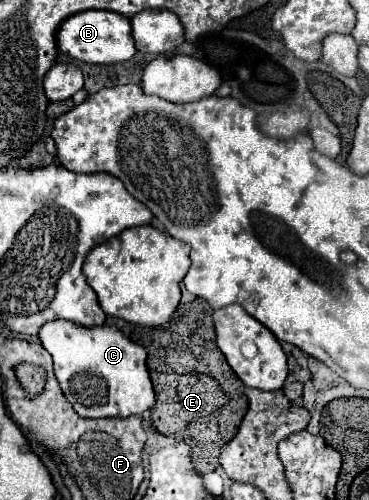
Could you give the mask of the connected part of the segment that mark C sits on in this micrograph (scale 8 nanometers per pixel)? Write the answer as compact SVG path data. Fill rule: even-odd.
M66 320L46 322L40 332L42 346L54 358L54 372L64 396L82 418L128 418L154 406L154 390L146 368L144 346L126 338L116 326L96 328Z

